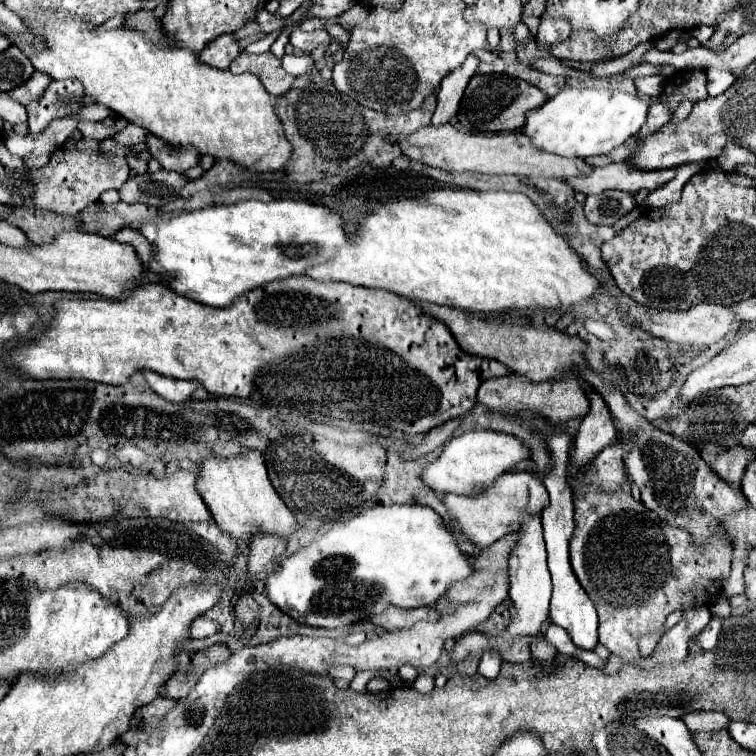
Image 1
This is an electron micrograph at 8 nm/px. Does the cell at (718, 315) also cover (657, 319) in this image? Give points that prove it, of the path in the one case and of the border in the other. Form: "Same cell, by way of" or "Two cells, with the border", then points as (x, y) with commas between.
Same cell, by way of (706, 312), (665, 320)

